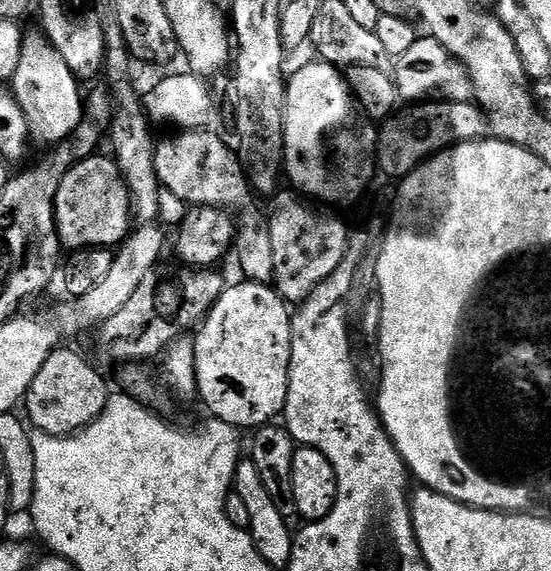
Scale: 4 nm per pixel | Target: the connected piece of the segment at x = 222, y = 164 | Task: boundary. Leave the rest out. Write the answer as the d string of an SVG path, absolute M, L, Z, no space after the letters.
M214 129L179 130L170 134L174 135L154 148L158 182L167 192L170 190L178 199L187 199L194 207L235 209L249 205L252 188L239 152L233 146L230 148Z

